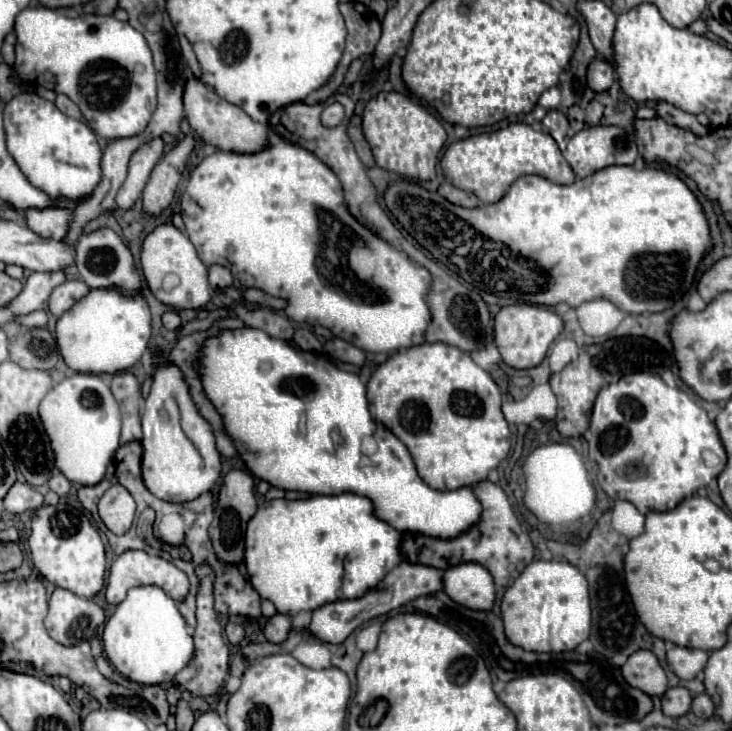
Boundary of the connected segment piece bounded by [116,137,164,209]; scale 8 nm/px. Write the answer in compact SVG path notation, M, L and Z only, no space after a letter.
M160 137L152 139L150 143L144 143L140 149L136 149L136 153L132 155L130 165L128 165L128 177L116 195L116 205L120 209L130 209L134 205L134 201L140 197L140 193L150 177L150 171L154 169L154 165L162 157L162 153L164 153L164 141Z

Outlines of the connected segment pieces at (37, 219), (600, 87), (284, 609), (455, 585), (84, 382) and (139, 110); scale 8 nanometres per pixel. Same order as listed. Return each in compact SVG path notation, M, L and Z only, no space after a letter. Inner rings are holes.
M28 209L26 211L26 225L40 237L60 241L66 235L70 223L70 209Z
M594 59L594 61L590 63L590 67L588 67L588 87L590 87L592 91L596 91L596 93L608 91L608 89L612 87L614 79L616 79L614 67L612 67L608 61L604 61L604 59L598 61L598 59Z
M340 493L340 495L314 495L314 497L308 497L308 499L296 499L296 501L288 501L288 499L274 499L274 501L268 501L266 507L260 507L258 513L248 521L248 529L246 529L246 539L244 539L244 565L246 565L246 571L248 571L248 577L250 577L250 583L252 587L260 593L262 599L270 599L278 613L284 613L284 615L290 615L294 617L296 613L300 611L314 611L316 607L324 605L324 603L330 603L330 601L338 601L338 599L356 599L356 597L362 597L368 589L376 587L376 583L392 569L396 567L398 563L404 561L404 557L400 557L400 533L390 527L388 523L376 519L372 515L372 501L366 499L366 497L360 497L360 495L354 495L354 493Z
M462 563L450 567L442 575L442 583L444 583L444 593L452 601L468 609L490 611L494 605L496 597L494 581L492 575L482 565Z
M76 373L72 377L66 377L64 381L60 381L58 385L54 385L48 395L42 399L40 403L40 421L42 427L50 439L50 447L54 451L54 465L60 469L60 473L76 485L96 485L104 479L106 475L106 467L110 465L116 449L120 447L118 437L120 437L120 407L118 401L114 399L114 395L110 393L108 383L104 383L104 379L100 375L90 375L90 373ZM94 395L96 403L90 403L88 397Z
M24 9L16 17L16 73L24 81L40 81L56 93L68 95L82 111L86 123L104 139L132 137L142 133L156 109L156 69L152 51L142 33L114 15L80 15L76 19L60 15L56 9Z

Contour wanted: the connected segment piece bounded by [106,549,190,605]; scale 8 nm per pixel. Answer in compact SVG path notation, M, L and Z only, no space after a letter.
M130 549L130 551L124 551L122 555L118 555L110 565L110 575L108 575L108 583L106 583L106 601L110 605L118 605L126 597L126 591L130 587L138 587L138 585L160 585L174 601L184 599L188 593L188 587L190 587L186 573L180 571L170 561L166 561L162 557L148 555L146 551Z

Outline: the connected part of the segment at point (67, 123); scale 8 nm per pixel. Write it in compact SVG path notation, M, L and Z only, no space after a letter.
M20 93L12 97L4 105L4 129L6 129L6 143L8 151L14 157L14 161L20 165L22 173L36 185L38 189L44 189L46 193L52 193L52 197L66 197L78 201L80 197L86 197L92 191L92 185L100 181L100 145L94 135L94 131L68 115L64 115L52 101L46 101L38 97L36 93Z

